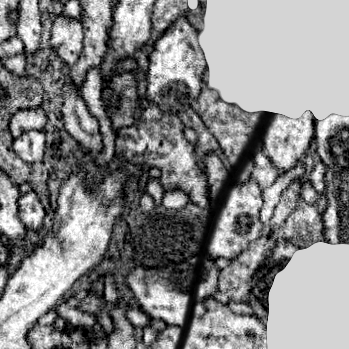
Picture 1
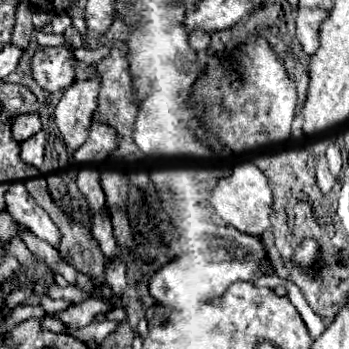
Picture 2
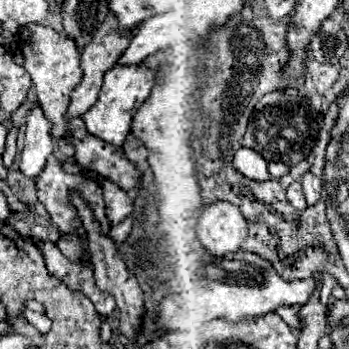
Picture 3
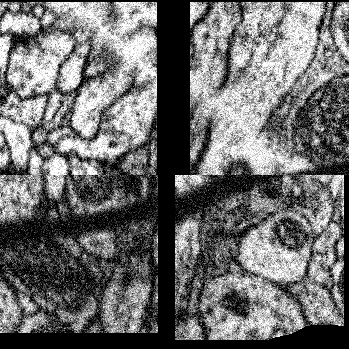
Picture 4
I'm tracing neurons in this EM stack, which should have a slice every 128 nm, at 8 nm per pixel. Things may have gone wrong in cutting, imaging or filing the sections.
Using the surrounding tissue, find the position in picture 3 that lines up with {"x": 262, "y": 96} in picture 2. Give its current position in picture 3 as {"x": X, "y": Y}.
{"x": 224, "y": 80}

